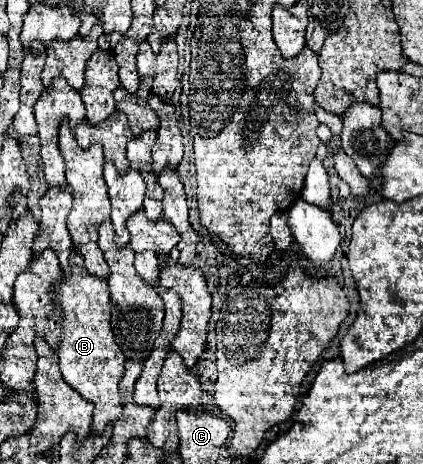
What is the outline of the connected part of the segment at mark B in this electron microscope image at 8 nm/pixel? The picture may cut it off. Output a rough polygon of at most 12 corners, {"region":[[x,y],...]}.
{"region":[[73,251],[59,367],[95,405],[93,431],[121,413],[125,355],[111,331],[111,295]]}

